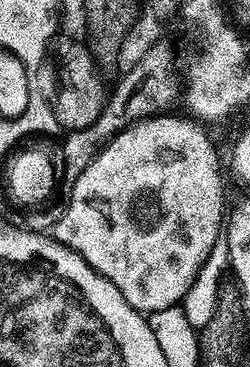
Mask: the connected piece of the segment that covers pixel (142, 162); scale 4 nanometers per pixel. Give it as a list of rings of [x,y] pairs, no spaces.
[[[172,112],[162,113],[157,117],[144,118],[140,122],[134,122],[126,127],[120,133],[114,135],[112,139],[97,153],[90,164],[86,165],[86,170],[77,178],[73,190],[66,195],[66,205],[63,214],[55,219],[56,231],[54,237],[57,242],[68,246],[74,252],[86,260],[126,300],[141,314],[147,316],[158,312],[162,308],[179,306],[184,301],[187,290],[194,284],[195,277],[198,276],[204,261],[210,256],[211,249],[214,248],[215,242],[222,238],[222,227],[226,222],[226,205],[224,206],[224,182],[220,179],[220,158],[216,155],[216,146],[208,139],[208,134],[203,130],[199,121],[188,118],[175,118]]]

